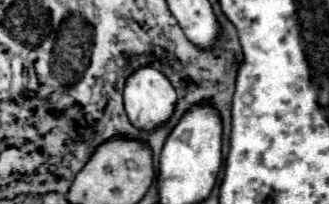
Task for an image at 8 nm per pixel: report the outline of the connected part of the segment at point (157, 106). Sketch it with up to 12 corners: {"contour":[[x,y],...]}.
{"contour":[[140,68],[124,88],[132,126],[152,132],[176,108],[162,72]]}

